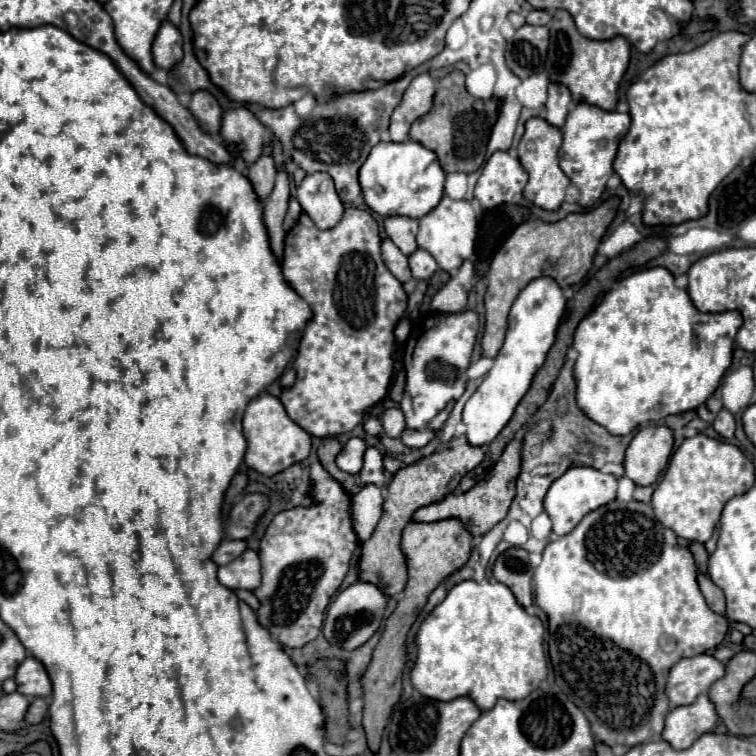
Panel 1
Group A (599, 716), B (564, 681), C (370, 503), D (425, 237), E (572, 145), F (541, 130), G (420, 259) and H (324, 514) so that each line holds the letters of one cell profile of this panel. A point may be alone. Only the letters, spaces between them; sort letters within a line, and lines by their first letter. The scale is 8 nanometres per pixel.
A B
C
D
E
F
G
H

